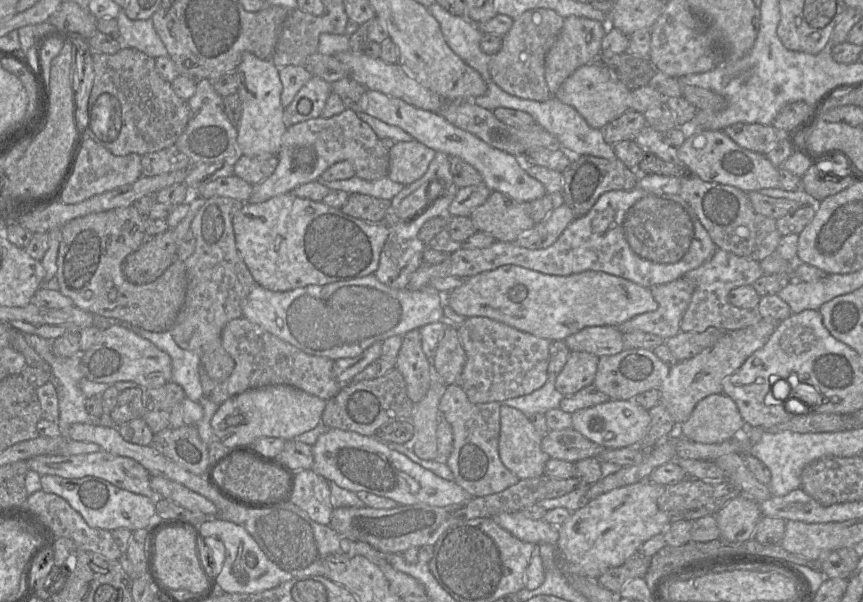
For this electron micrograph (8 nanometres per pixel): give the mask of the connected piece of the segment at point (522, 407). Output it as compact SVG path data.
M555 381L546 383L534 392L516 398L507 399L501 405L507 405L523 412L528 418L536 413L546 413L550 409L559 408L564 398L555 387Z

